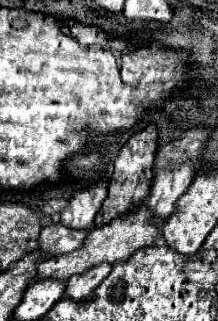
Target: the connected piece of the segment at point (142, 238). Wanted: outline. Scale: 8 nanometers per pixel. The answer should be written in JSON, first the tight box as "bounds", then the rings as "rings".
{"bounds":[32,205,160,283],"rings":[[[140,205],[140,209],[136,213],[118,217],[118,219],[114,219],[108,225],[102,225],[98,229],[92,229],[88,233],[88,237],[84,239],[82,247],[78,247],[76,251],[66,253],[66,255],[56,255],[56,257],[50,257],[50,259],[40,261],[38,267],[36,267],[38,273],[36,273],[36,277],[34,277],[32,283],[44,281],[44,279],[66,281],[68,277],[72,277],[76,273],[84,273],[90,267],[98,265],[98,263],[104,263],[104,261],[110,263],[110,265],[114,265],[116,261],[126,261],[136,249],[142,249],[142,247],[152,245],[158,235],[160,235],[160,231],[150,223],[150,211],[148,211],[148,207],[146,205]]]}

